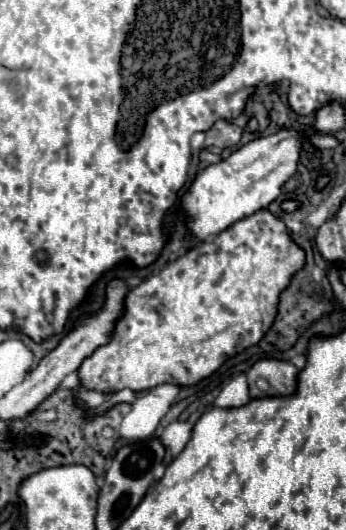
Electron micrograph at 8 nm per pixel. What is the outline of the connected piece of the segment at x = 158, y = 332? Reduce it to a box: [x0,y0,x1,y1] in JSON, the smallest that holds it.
[77,209,305,391]

